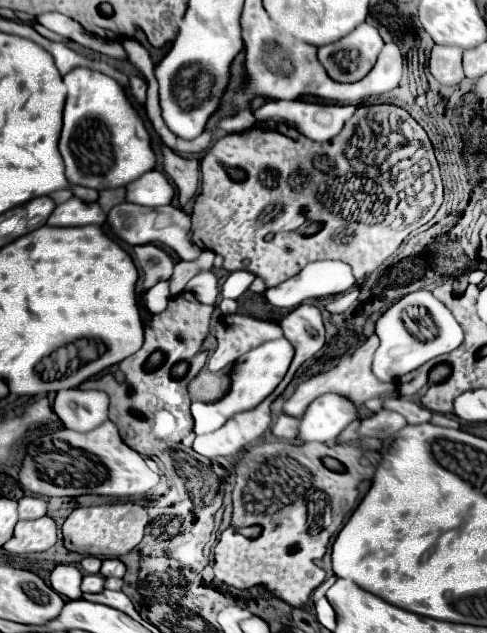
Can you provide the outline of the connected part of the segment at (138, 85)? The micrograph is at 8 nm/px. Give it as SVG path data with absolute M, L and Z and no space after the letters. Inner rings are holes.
M131 77L131 91L139 103L145 103L147 97L147 83L141 77Z

